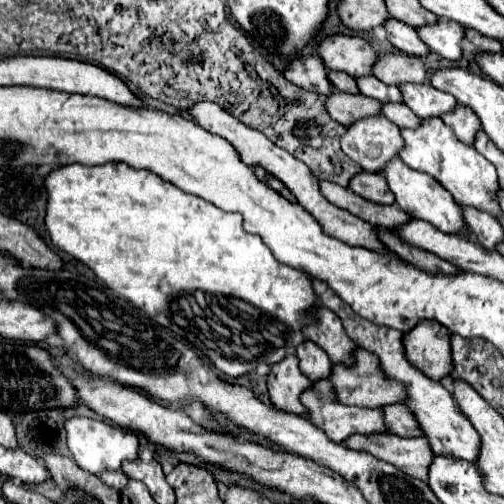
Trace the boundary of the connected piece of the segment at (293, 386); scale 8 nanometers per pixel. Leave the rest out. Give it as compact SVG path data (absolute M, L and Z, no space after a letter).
M286 356L286 360L272 366L268 376L268 392L278 410L306 416L308 410L302 406L300 394L308 388L312 388L312 382L300 372L296 356Z

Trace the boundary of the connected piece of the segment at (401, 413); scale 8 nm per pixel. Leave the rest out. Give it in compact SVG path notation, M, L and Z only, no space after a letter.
M406 404L384 406L384 416L386 416L386 428L388 428L388 432L398 434L402 438L422 436L422 428L420 428L416 416L406 408Z

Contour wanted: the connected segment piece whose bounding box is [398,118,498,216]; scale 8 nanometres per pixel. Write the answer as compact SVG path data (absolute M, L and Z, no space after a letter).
M424 118L418 128L402 128L400 132L404 138L404 148L398 152L398 156L406 166L436 178L454 196L456 202L498 216L498 200L494 196L498 190L496 168L482 154L478 154L474 146L460 142L452 128L446 126L440 118Z

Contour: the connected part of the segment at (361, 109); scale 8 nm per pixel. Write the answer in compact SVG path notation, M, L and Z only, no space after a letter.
M330 92L324 100L328 114L340 122L342 126L352 124L354 120L380 114L380 102L362 94L346 94L346 92Z

